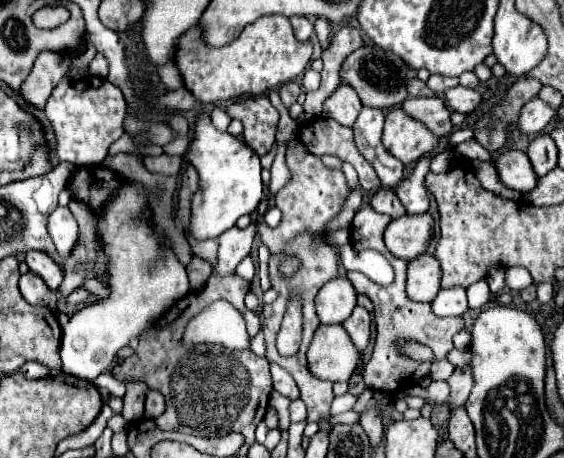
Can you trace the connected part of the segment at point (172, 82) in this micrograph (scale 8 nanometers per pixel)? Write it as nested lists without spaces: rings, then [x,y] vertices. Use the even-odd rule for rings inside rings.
[[[167,61],[165,65],[157,67],[157,73],[161,77],[161,81],[169,87],[169,89],[179,89],[183,83],[181,83],[181,77],[177,73],[177,69],[173,69],[173,61]]]

